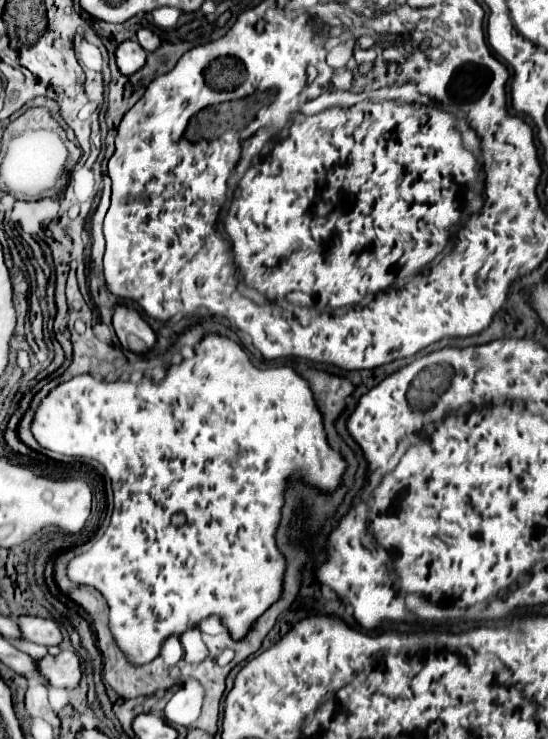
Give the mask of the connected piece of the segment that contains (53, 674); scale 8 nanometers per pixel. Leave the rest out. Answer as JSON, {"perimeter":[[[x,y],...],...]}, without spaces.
{"perimeter":[[[59,652],[57,656],[43,656],[37,662],[39,674],[53,688],[77,688],[81,680],[81,664],[75,652]]]}

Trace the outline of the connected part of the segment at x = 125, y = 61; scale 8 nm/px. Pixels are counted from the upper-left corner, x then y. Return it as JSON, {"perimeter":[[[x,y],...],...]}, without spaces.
{"perimeter":[[[125,40],[115,50],[115,64],[123,76],[135,74],[145,64],[145,58],[147,52],[135,40]]]}

